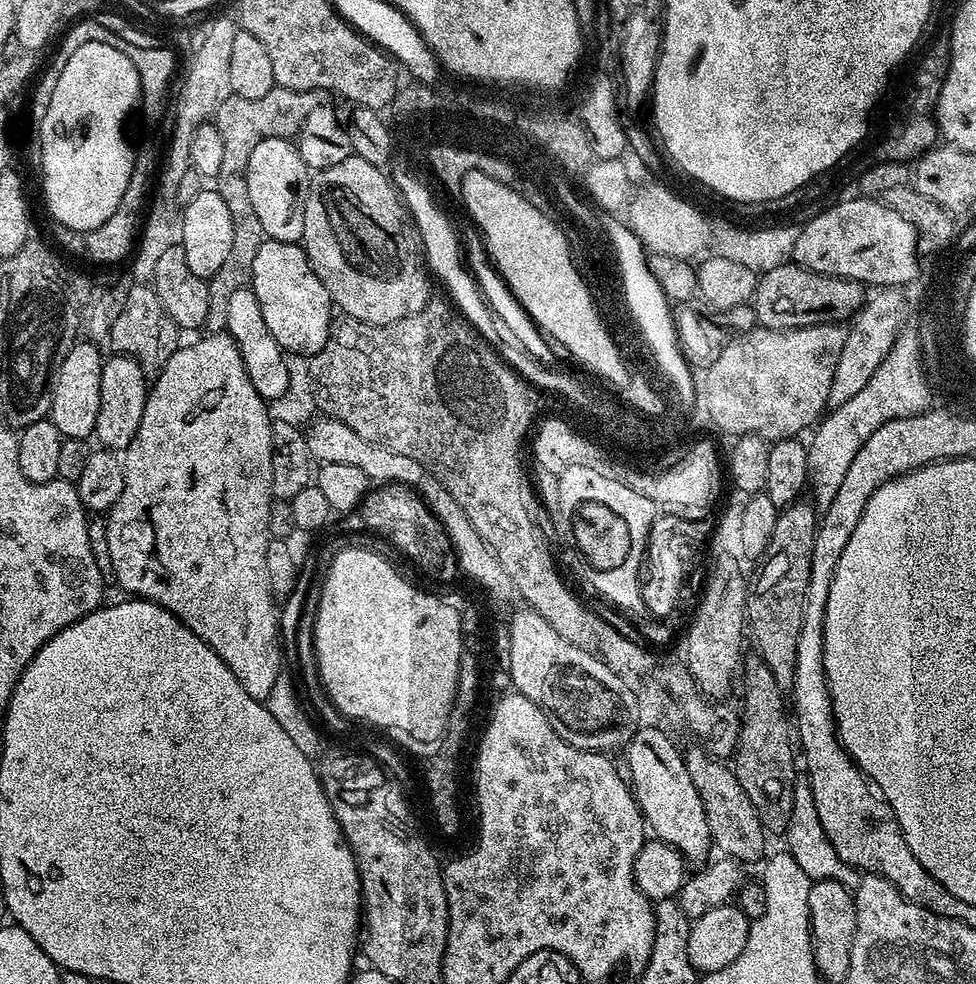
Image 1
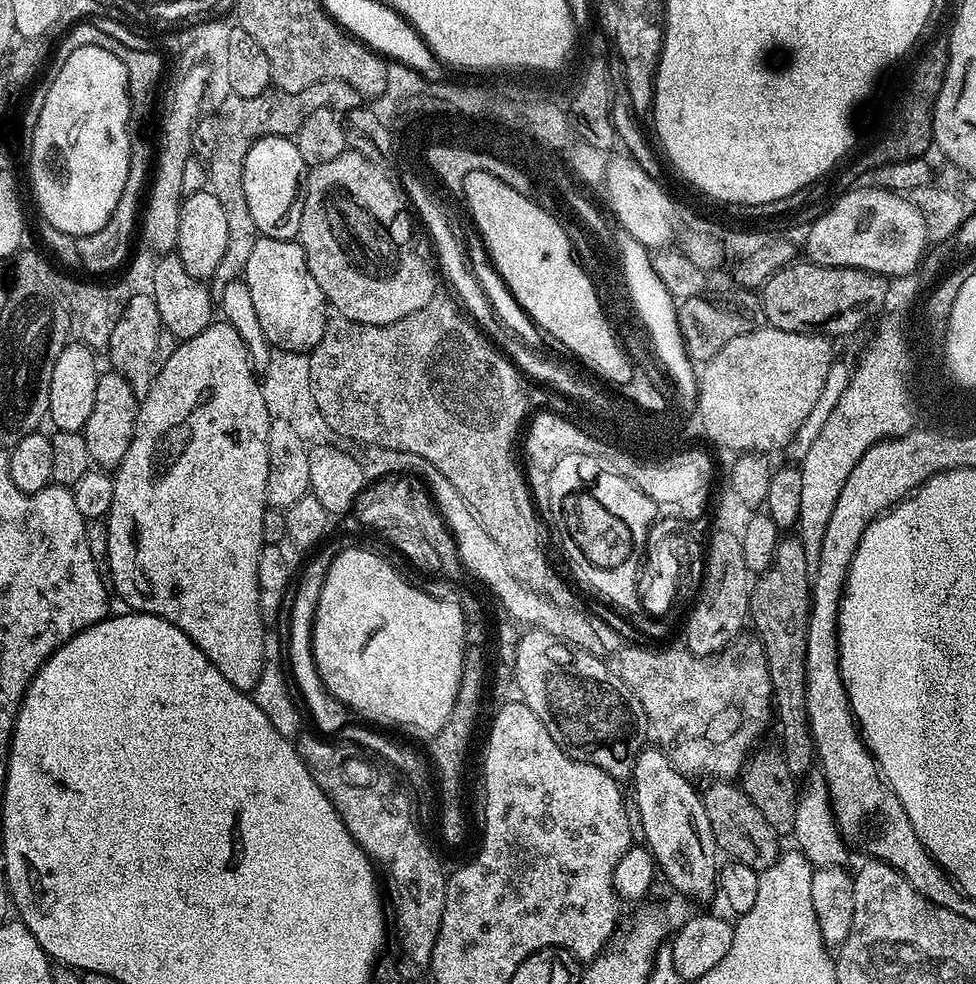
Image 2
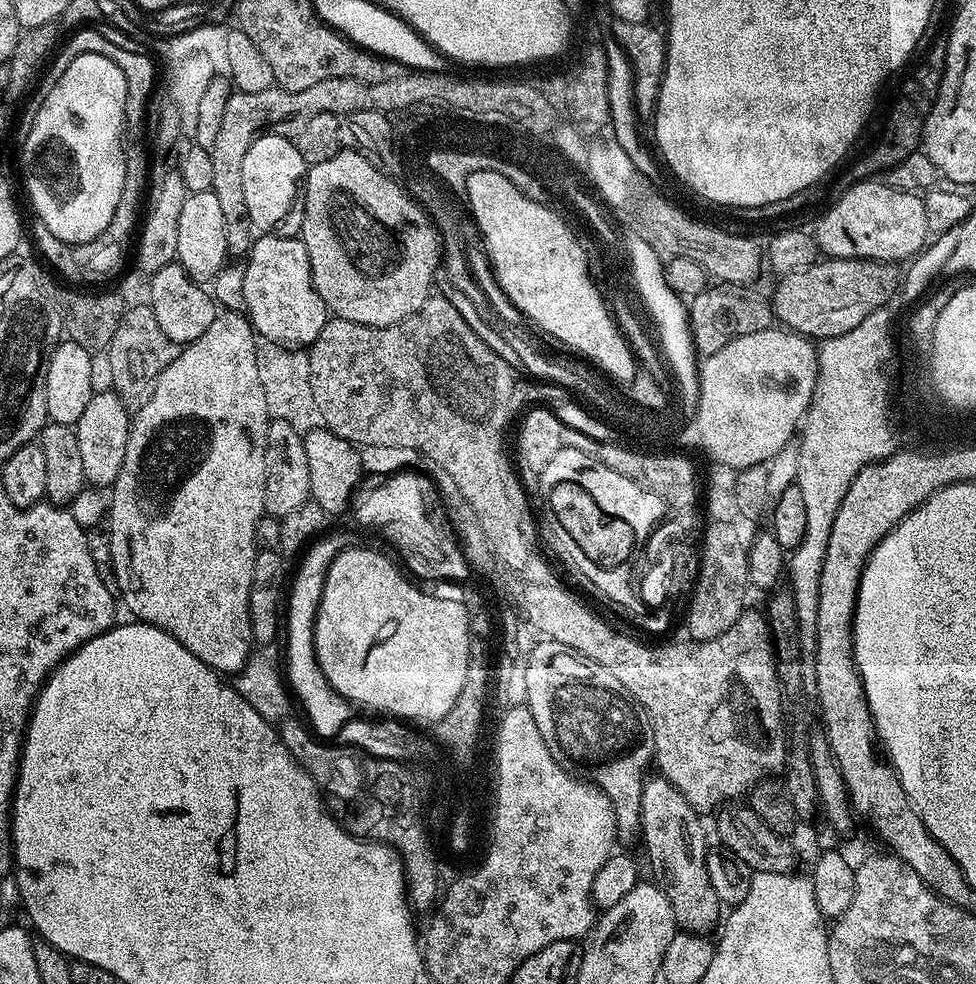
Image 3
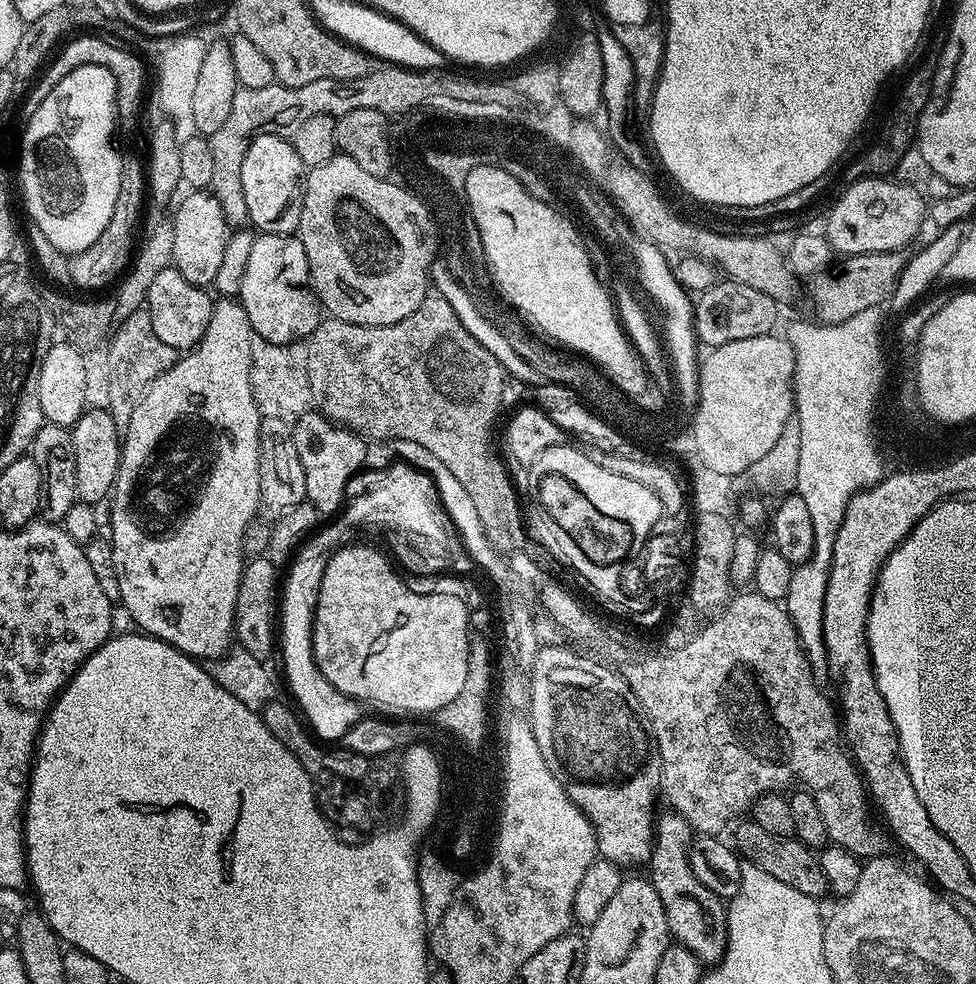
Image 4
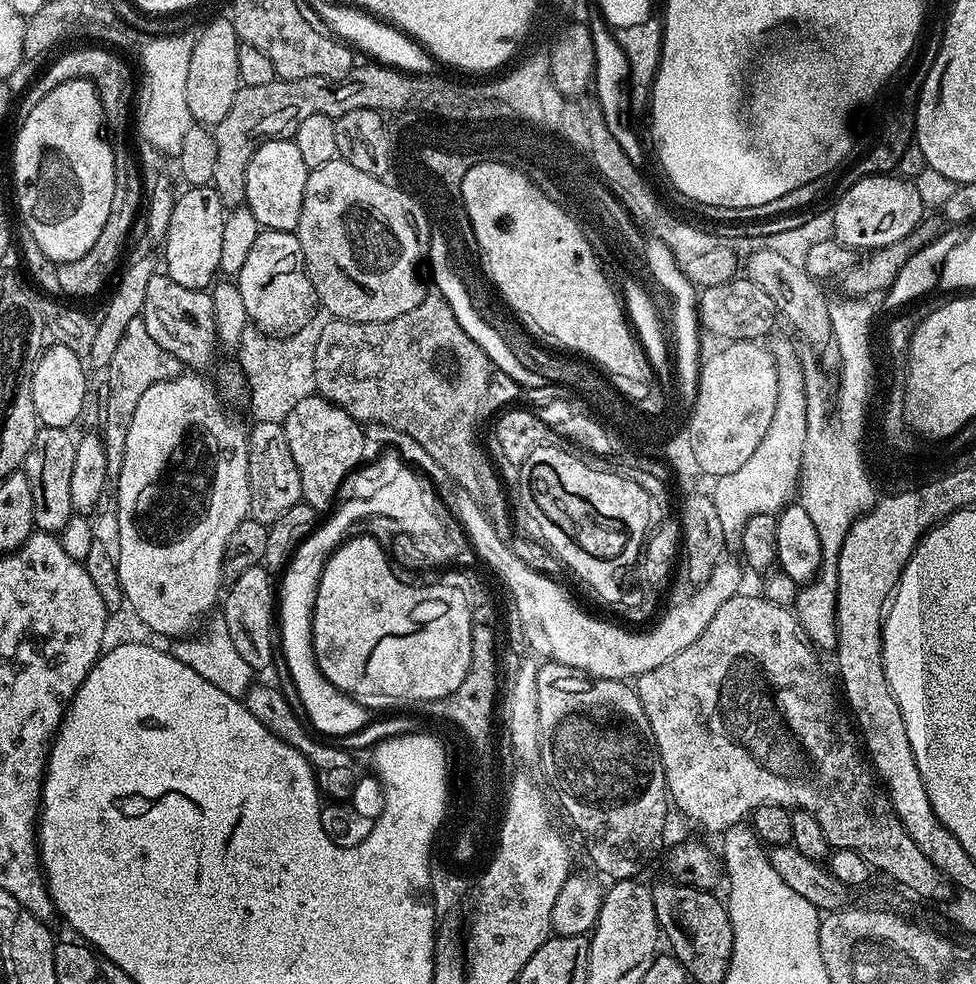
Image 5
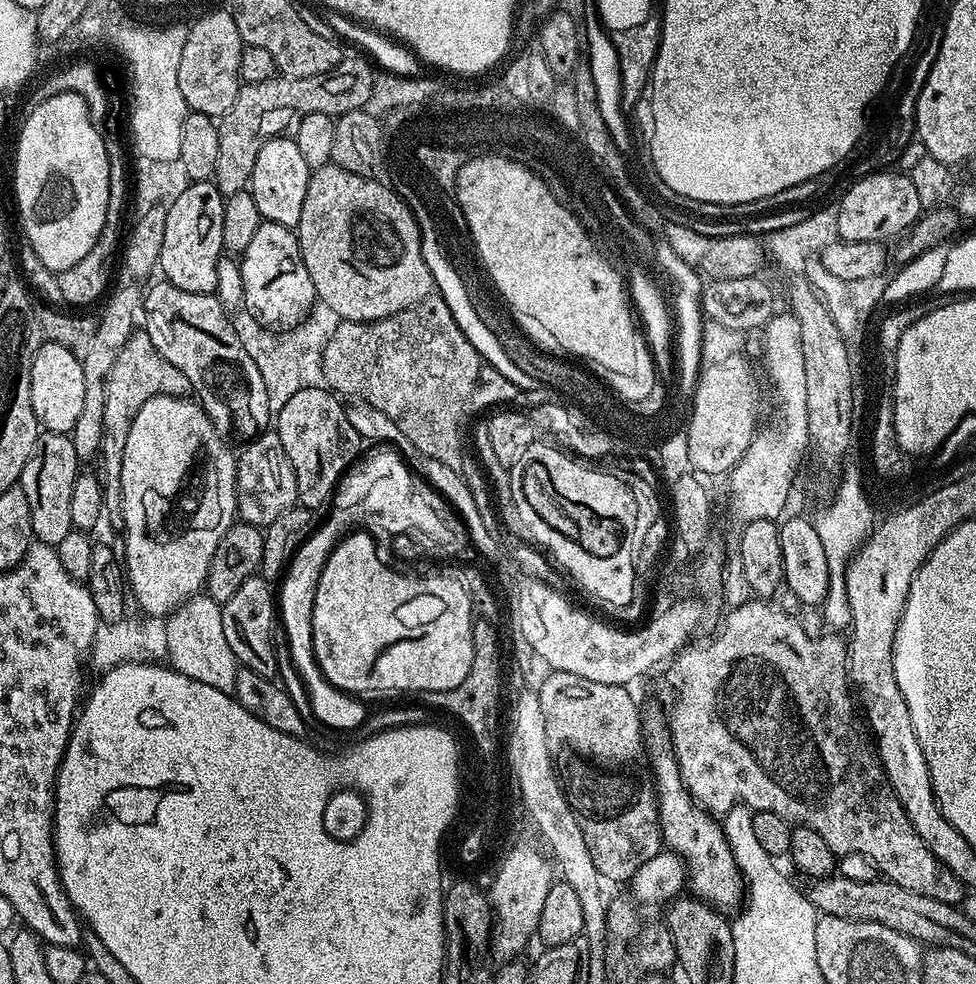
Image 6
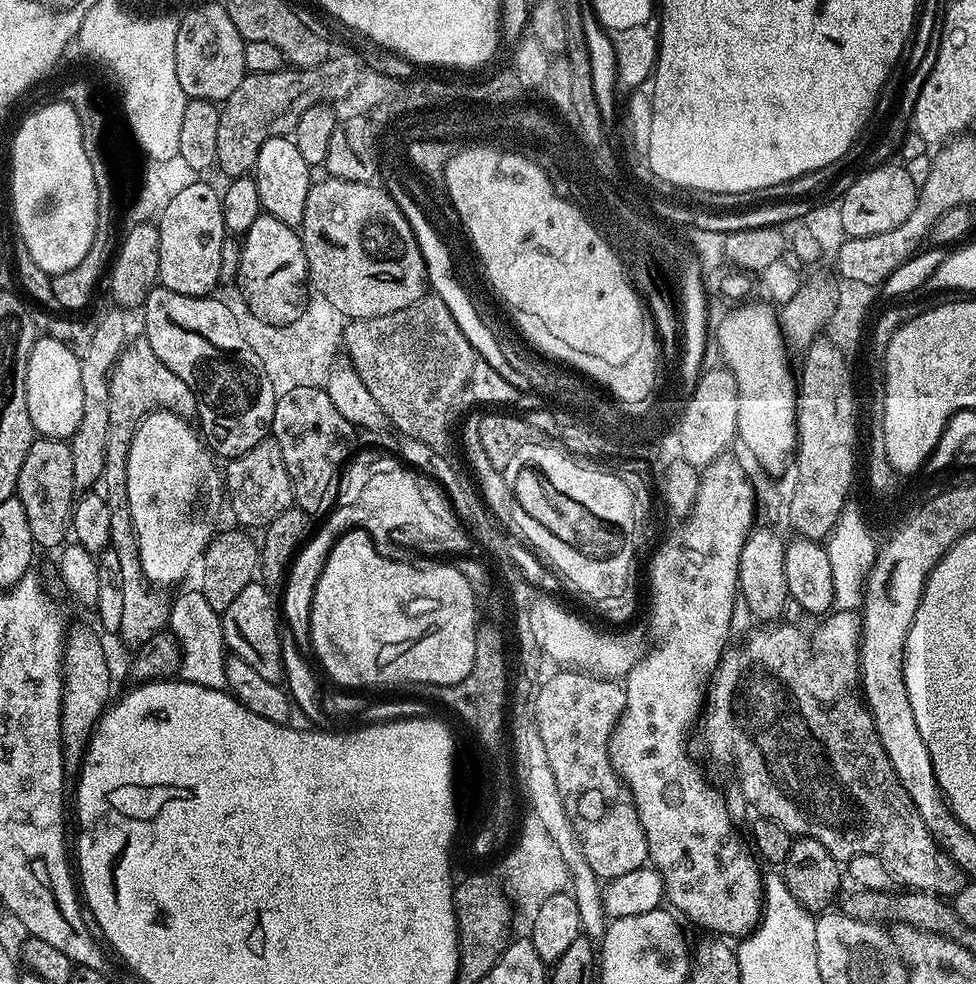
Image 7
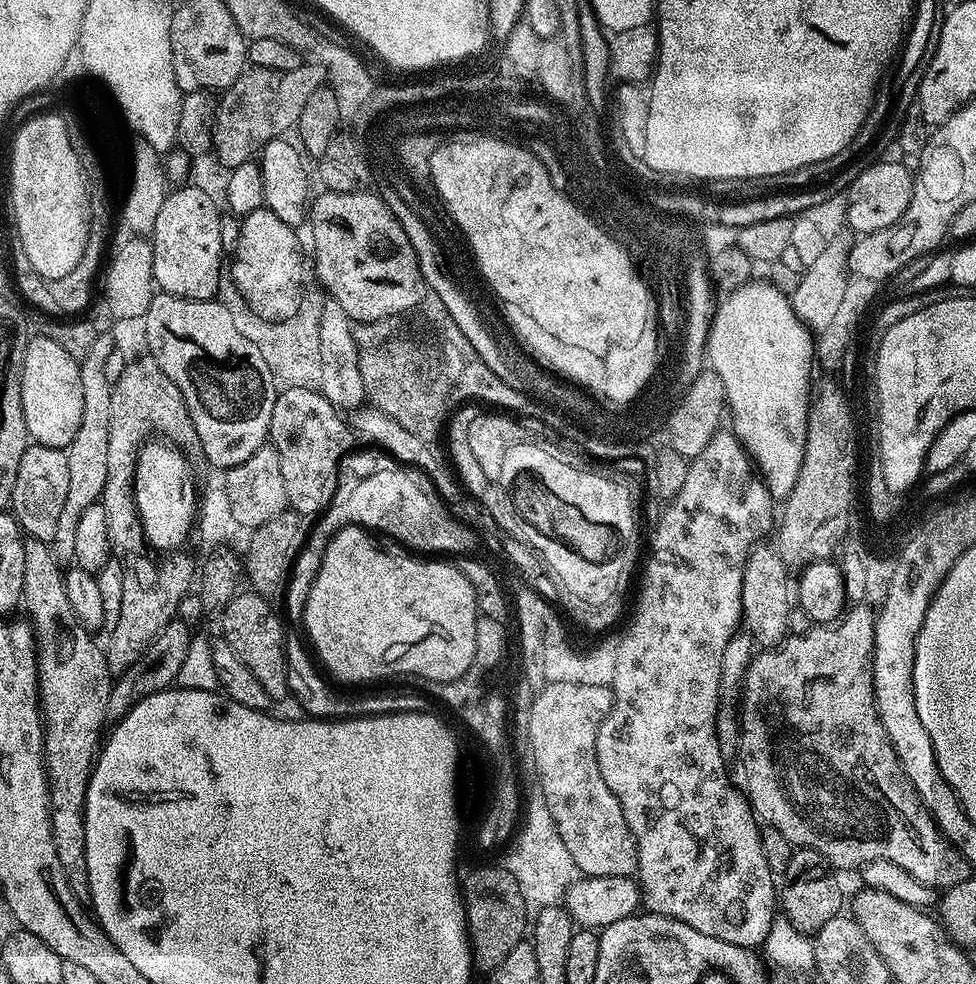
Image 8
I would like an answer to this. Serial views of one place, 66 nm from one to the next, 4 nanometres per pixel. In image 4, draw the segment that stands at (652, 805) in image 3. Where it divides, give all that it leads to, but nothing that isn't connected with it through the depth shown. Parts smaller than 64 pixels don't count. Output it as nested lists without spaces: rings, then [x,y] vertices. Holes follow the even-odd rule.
[[[675,810],[661,815],[656,821],[656,841],[652,844],[650,861],[651,884],[658,892],[669,924],[671,939],[690,950],[701,965],[715,966],[728,948],[728,918],[726,904],[698,880],[689,860],[694,830]]]

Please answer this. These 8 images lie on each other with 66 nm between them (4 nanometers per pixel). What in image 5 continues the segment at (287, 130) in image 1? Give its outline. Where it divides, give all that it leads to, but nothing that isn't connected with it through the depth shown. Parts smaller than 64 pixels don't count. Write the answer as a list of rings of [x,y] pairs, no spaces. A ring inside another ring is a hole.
[[[278,78],[274,82],[266,82],[266,86],[242,86],[236,91],[234,106],[230,106],[230,111],[226,113],[226,118],[222,118],[222,122],[214,125],[217,158],[210,184],[224,203],[225,209],[231,210],[244,204],[248,164],[238,164],[238,148],[244,152],[246,136],[257,136],[262,142],[269,138],[283,137],[287,133],[284,132],[287,128],[289,131],[302,118],[310,118],[312,110],[318,110],[316,108],[318,88],[320,82],[316,82],[316,78],[302,78],[302,82]]]

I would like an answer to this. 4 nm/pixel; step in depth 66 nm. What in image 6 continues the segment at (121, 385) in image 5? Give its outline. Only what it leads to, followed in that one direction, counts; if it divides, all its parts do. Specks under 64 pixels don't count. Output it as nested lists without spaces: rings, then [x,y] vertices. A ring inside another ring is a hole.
[[[143,330],[132,331],[130,338],[126,338],[126,346],[122,346],[122,350],[118,350],[118,358],[114,358],[114,366],[110,366],[110,374],[104,379],[102,442],[100,443],[98,460],[104,463],[102,487],[104,490],[104,512],[107,515],[110,514],[116,517],[121,515],[120,475],[122,474],[122,454],[126,446],[126,434],[130,434],[130,426],[134,422],[138,410],[142,410],[142,406],[146,406],[146,402],[150,402],[150,398],[155,396],[187,397],[191,392],[192,384],[186,378],[186,374],[182,374],[182,370],[178,370],[178,366],[173,366],[171,362],[166,362],[166,358],[162,358],[162,354],[158,354],[158,350],[154,347],[154,342],[150,342],[150,334]]]

